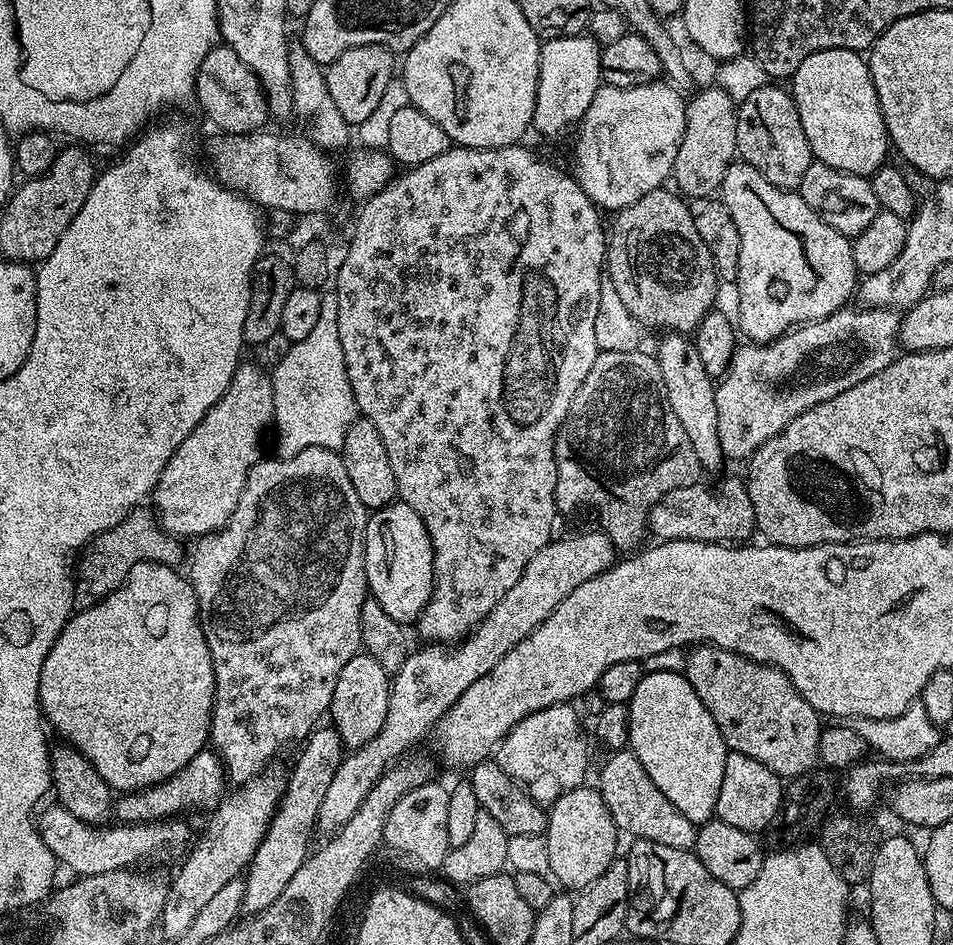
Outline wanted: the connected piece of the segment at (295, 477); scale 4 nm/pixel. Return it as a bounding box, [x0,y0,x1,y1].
[190,446,370,785]

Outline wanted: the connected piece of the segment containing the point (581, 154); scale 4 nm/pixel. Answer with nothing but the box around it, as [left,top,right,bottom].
[574,82,686,210]

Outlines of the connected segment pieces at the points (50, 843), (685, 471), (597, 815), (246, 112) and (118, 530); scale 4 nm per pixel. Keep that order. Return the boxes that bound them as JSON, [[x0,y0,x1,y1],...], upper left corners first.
[[38,810,188,877],[552,350,702,550],[544,786,618,890],[195,46,269,135],[73,506,186,609]]

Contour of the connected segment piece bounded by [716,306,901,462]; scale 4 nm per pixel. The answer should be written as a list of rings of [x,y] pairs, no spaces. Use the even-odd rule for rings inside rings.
[[[845,306],[834,314],[811,324],[801,324],[768,344],[748,342],[737,347],[728,361],[728,370],[716,384],[718,408],[718,442],[729,461],[747,461],[770,438],[774,438],[794,418],[815,404],[826,402],[858,382],[866,382],[874,374],[886,370],[898,355],[901,317],[890,308]]]

